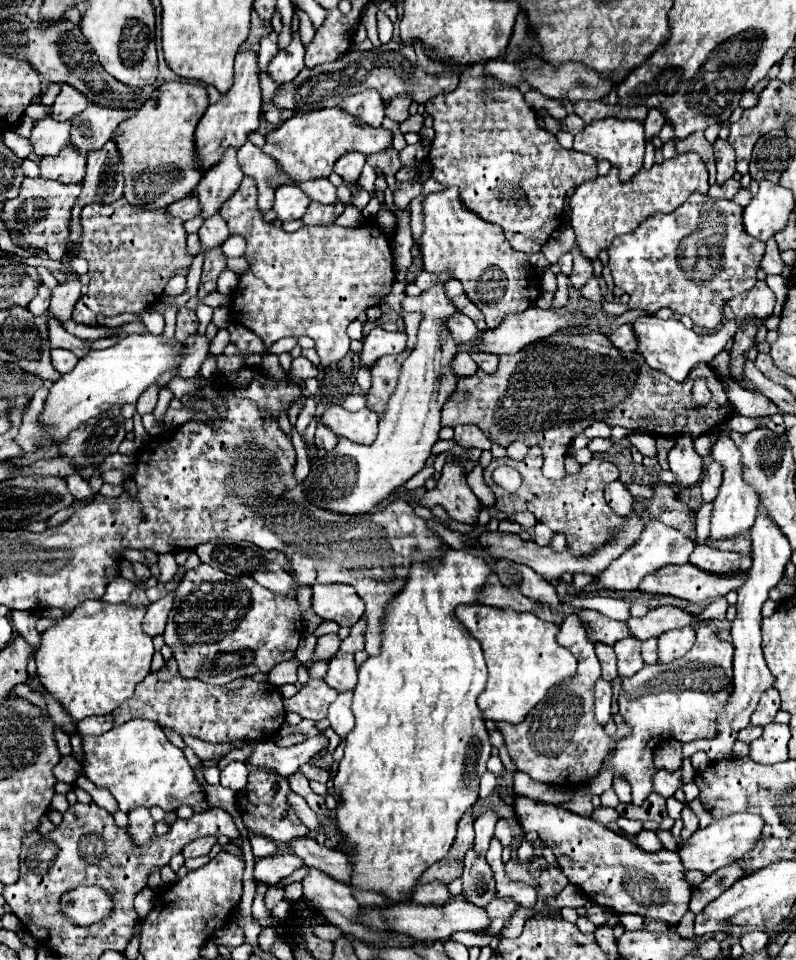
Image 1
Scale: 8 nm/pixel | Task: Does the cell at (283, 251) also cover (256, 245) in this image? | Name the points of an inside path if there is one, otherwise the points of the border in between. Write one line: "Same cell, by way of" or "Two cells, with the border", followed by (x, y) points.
Same cell, by way of (279, 250), (260, 237)

